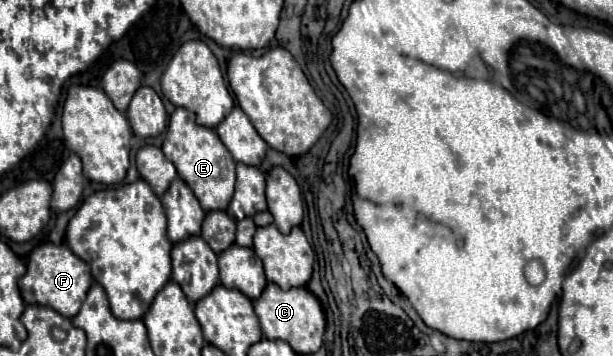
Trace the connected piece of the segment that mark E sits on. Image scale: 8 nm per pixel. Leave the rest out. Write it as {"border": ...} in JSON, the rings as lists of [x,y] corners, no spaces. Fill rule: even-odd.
{"border":[[[178,107],[170,117],[162,151],[168,159],[172,159],[174,167],[178,169],[178,177],[184,179],[188,187],[192,187],[204,211],[226,211],[232,199],[236,163],[214,129],[200,127],[188,109]]]}

